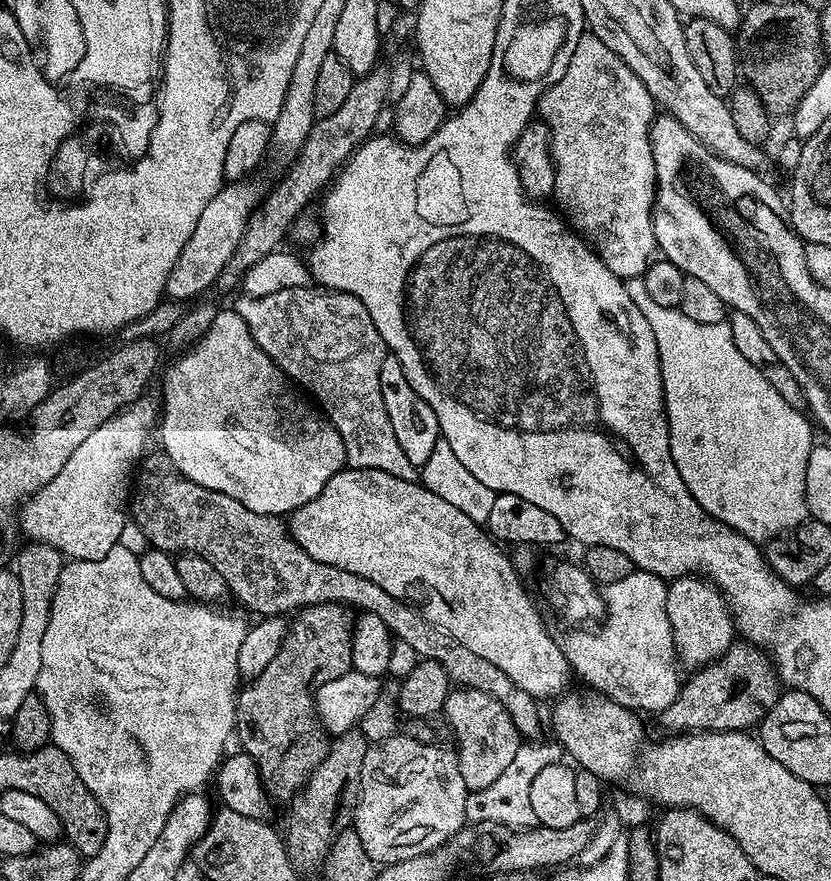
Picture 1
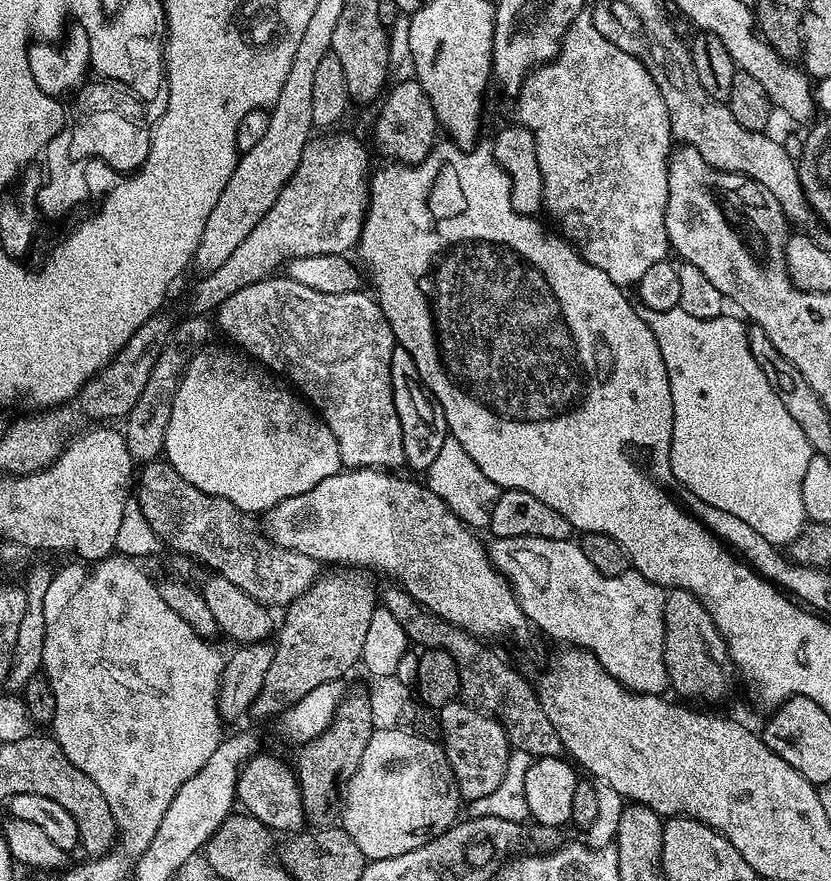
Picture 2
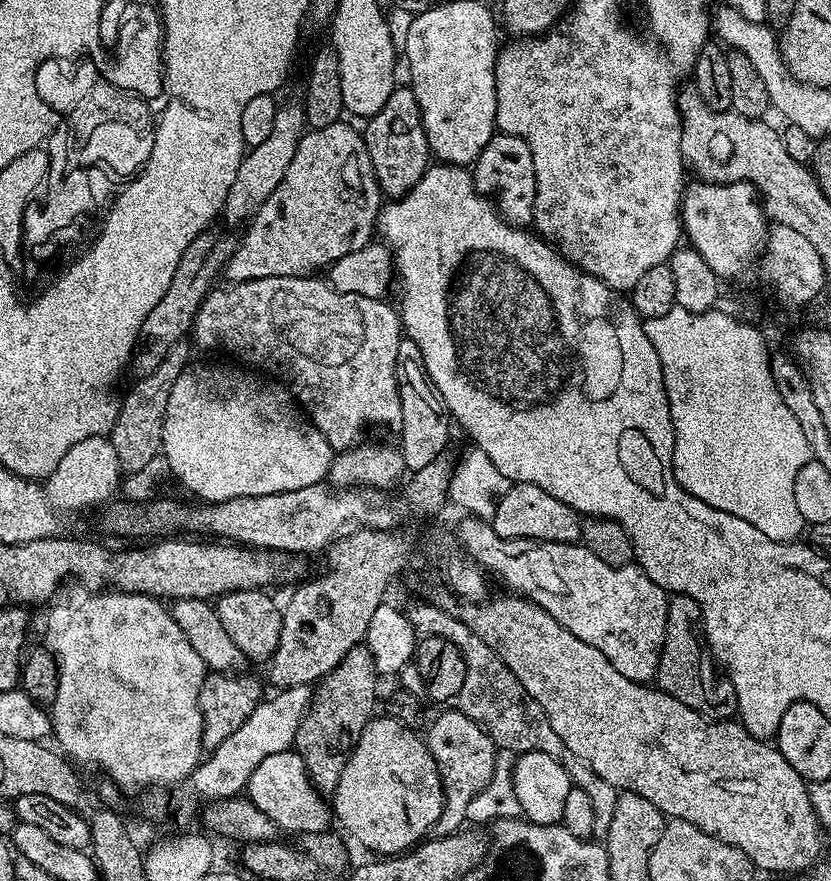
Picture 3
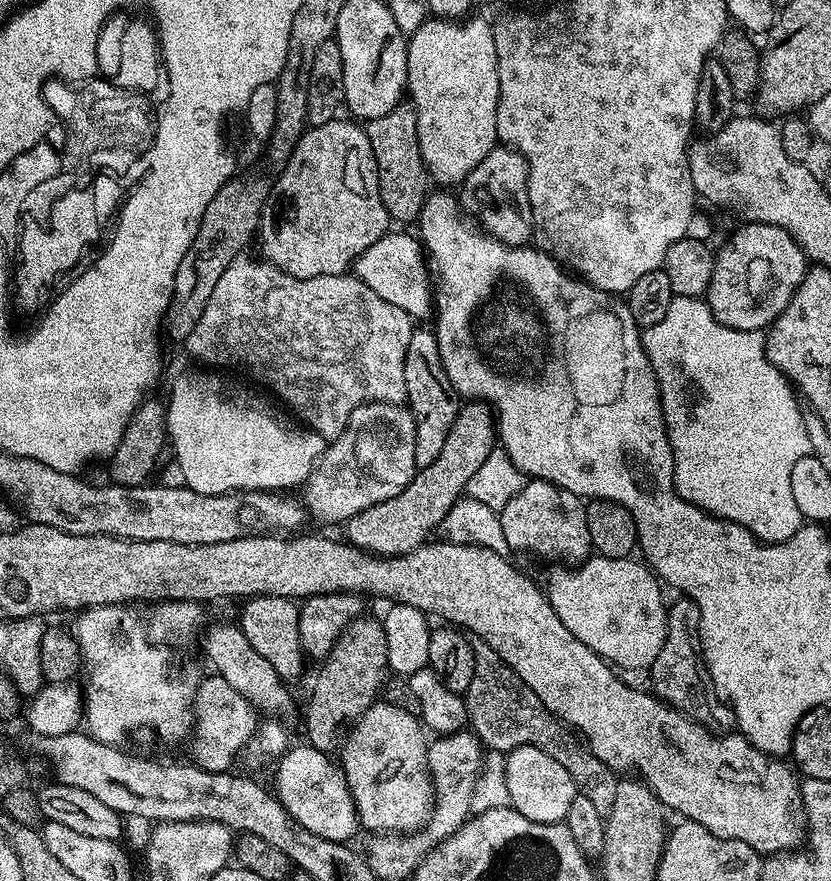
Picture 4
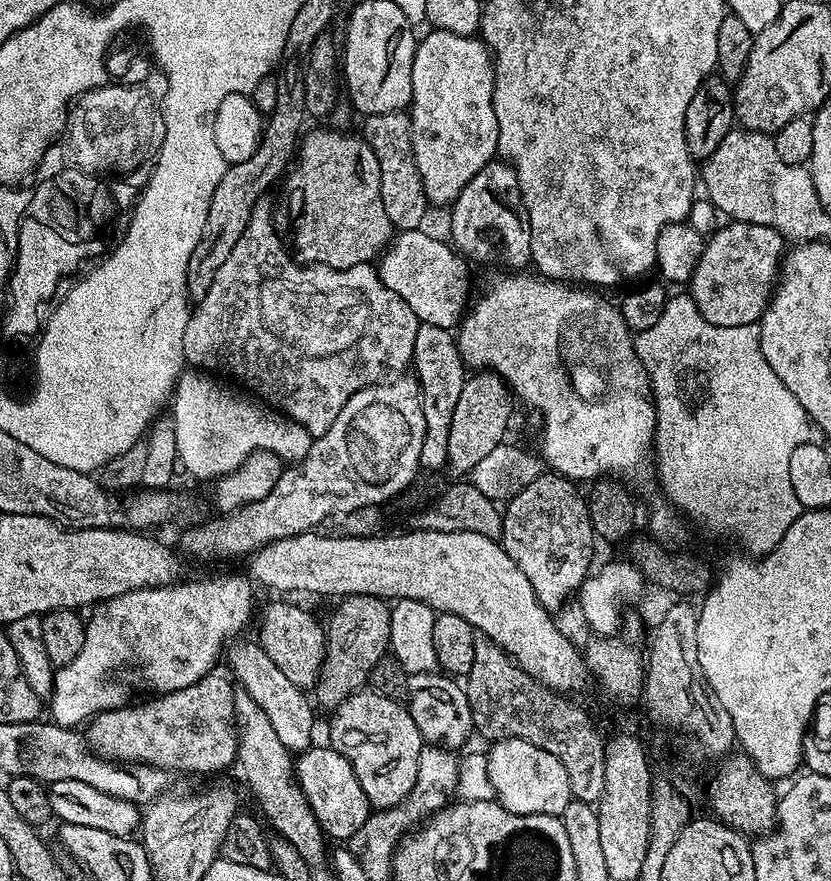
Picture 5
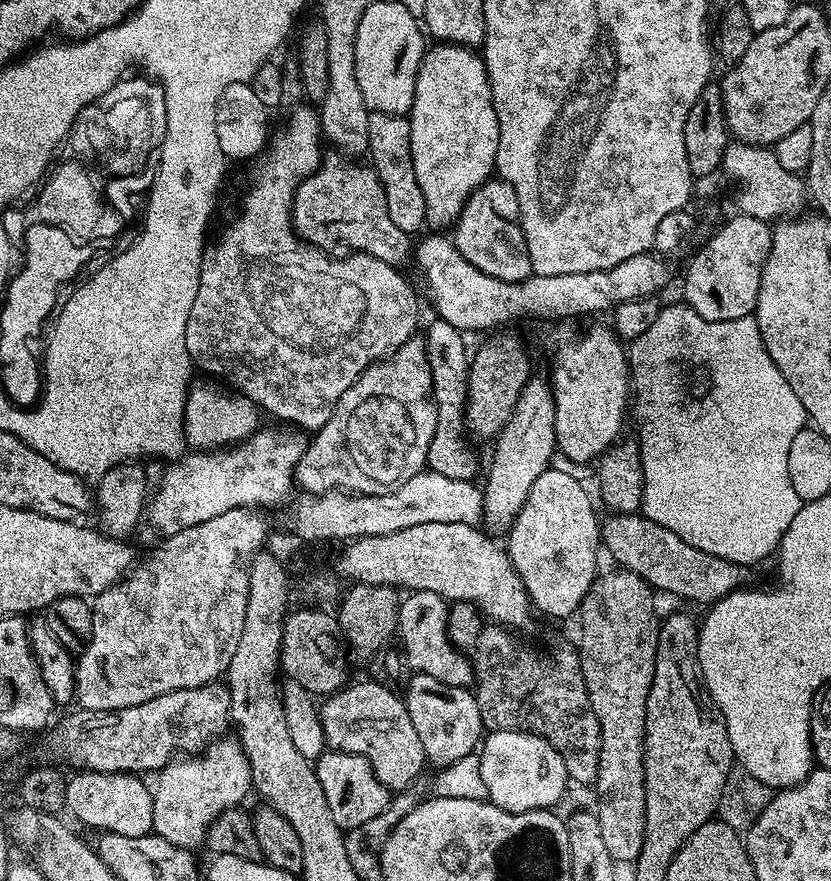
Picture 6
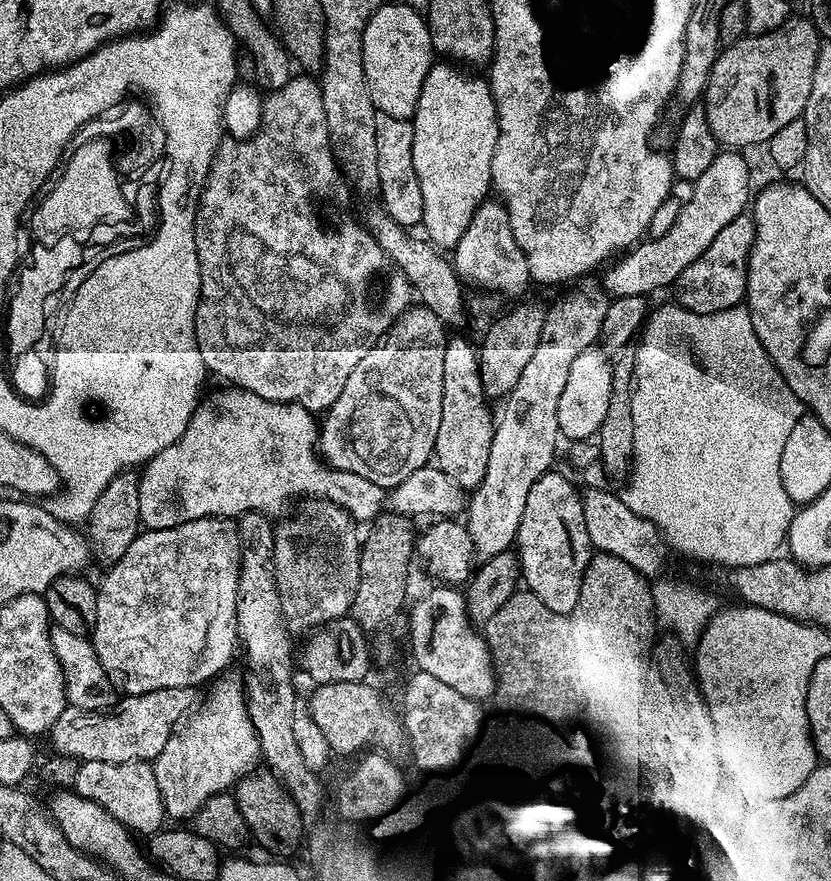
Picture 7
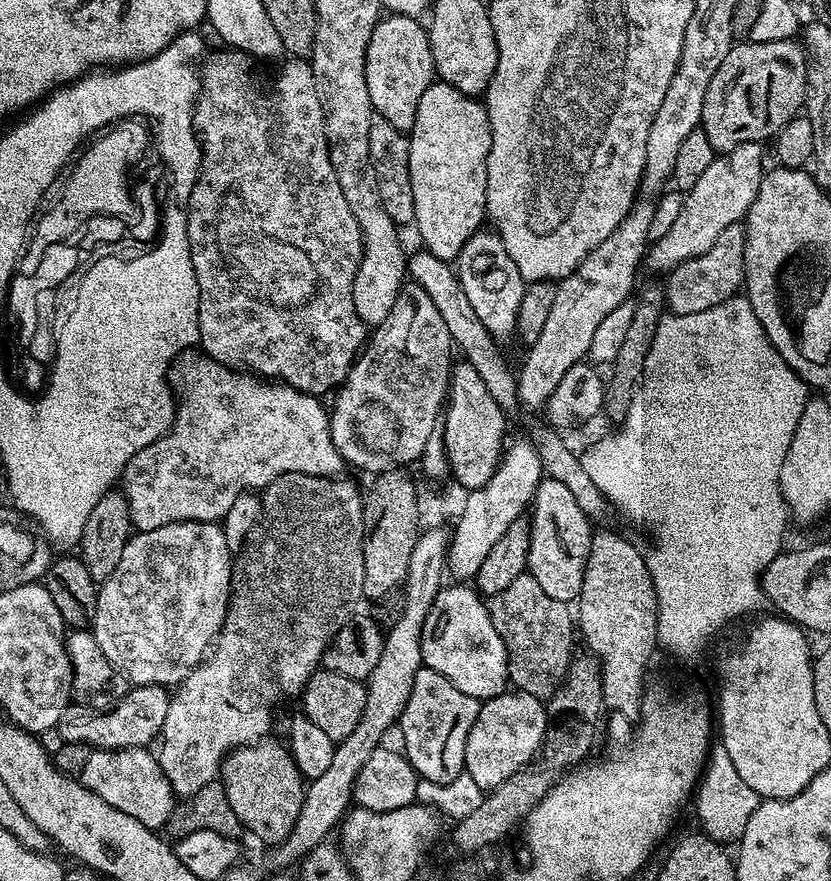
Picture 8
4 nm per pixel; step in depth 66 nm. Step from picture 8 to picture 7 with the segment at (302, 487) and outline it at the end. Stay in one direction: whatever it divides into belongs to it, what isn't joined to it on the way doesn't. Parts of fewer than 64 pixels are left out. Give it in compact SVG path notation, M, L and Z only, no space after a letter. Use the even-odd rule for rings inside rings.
M317 499L297 514L293 520L275 529L273 542L273 574L276 576L276 593L280 599L280 609L284 615L289 633L307 633L314 628L320 628L331 620L345 619L352 611L354 594L360 581L360 550L361 537L356 537L357 525L348 511L339 504ZM221 675L207 689L207 691L209 690L208 697L205 700L203 697L199 707L175 731L172 731L166 746L162 746L162 754L158 754L155 760L151 761L152 773L158 782L158 790L162 794L165 817L172 819L173 816L176 820L185 819L184 821L187 821L196 815L196 811L211 796L216 796L219 792L228 792L236 781L253 771L257 765L256 760L258 762L261 759L256 731L248 717L243 683L237 677L235 680L234 677L228 675Z

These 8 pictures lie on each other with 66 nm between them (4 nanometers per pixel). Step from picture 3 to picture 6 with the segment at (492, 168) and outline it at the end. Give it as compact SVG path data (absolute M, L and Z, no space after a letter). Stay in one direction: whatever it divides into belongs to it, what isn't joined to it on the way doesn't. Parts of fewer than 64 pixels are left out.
M490 178L478 186L474 194L470 194L466 206L462 206L462 214L451 229L450 239L461 252L462 258L483 274L502 280L520 281L533 273L520 225L518 194L514 194L514 186L505 180Z

